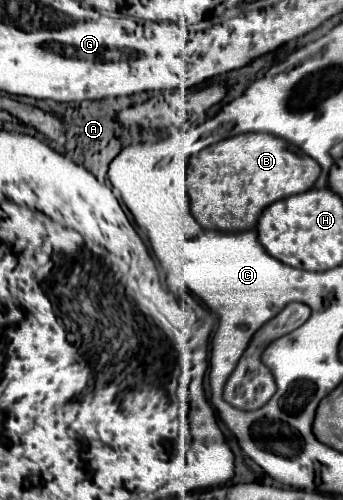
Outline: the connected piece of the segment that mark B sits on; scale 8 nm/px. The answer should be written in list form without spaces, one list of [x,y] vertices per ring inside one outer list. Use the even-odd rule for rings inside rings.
[[[264,132],[238,134],[204,148],[188,160],[186,184],[190,212],[208,230],[252,230],[264,208],[276,200],[312,190],[318,176],[320,164],[286,140]]]

